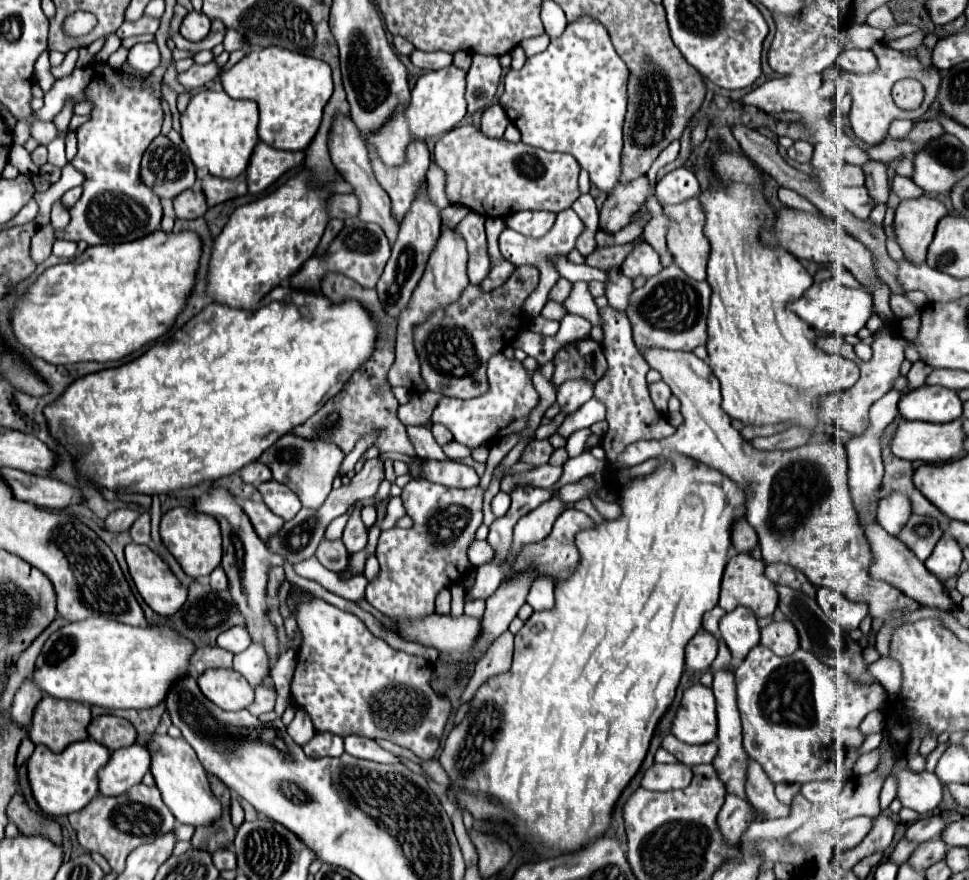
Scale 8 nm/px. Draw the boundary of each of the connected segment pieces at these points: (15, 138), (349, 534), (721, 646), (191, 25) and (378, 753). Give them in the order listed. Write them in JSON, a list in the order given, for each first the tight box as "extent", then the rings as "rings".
[{"extent":[12,121,32,145],"rings":[[[18,121],[16,127],[12,129],[12,143],[14,145],[24,145],[30,139],[30,125],[32,121]]]},{"extent":[342,511,368,553],"rings":[[[356,511],[352,513],[352,517],[348,521],[348,527],[344,529],[342,541],[344,541],[346,549],[348,549],[348,553],[358,553],[358,551],[362,551],[366,547],[366,543],[368,543],[368,529],[362,523],[360,513],[356,513]]]},{"extent":[712,637,732,671],"rings":[[[718,637],[718,657],[712,663],[712,671],[714,669],[730,669],[732,667],[732,657],[730,657],[730,649],[726,647],[726,643]]]},{"extent":[180,11,210,41],"rings":[[[192,11],[184,17],[182,27],[180,27],[182,37],[186,37],[188,41],[200,41],[210,33],[210,19],[204,13]]]},{"extent":[344,735,398,763],"rings":[[[350,735],[344,739],[346,745],[346,753],[360,757],[360,759],[370,759],[370,761],[378,761],[378,763],[394,763],[398,761],[396,755],[384,751],[376,741],[366,739],[366,737],[358,737],[358,735]]]}]

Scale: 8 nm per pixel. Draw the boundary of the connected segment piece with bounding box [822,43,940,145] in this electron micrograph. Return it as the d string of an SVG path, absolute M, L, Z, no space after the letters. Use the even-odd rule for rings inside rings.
M874 43L872 51L874 51L874 55L878 59L878 67L874 71L870 71L870 73L850 73L850 71L840 71L840 69L832 67L832 69L828 69L824 73L824 85L822 85L824 91L834 91L836 89L836 81L844 81L846 83L848 93L852 95L852 111L850 111L852 131L854 131L854 135L858 139L862 139L868 145L876 145L876 143L880 143L888 135L888 125L890 125L892 119L918 121L926 113L926 109L930 107L930 103L936 99L938 85L940 85L940 79L938 79L936 71L928 71L912 55L896 51L896 49L888 47L886 43ZM906 77L912 77L912 79L920 81L922 87L924 87L924 93L926 93L922 105L916 111L904 111L892 99L892 85L896 81L900 81L900 79L906 79Z

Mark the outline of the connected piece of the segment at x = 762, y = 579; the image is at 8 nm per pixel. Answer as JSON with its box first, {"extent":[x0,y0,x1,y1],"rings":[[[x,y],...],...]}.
{"extent":[718,553,778,617],"rings":[[[736,553],[728,561],[728,565],[724,569],[724,575],[722,575],[722,591],[720,591],[718,605],[724,611],[734,611],[738,605],[744,605],[744,607],[750,607],[758,617],[770,617],[774,613],[774,609],[776,609],[776,603],[778,603],[776,583],[770,581],[764,575],[764,563],[758,561],[758,559],[754,559],[748,553]]]}

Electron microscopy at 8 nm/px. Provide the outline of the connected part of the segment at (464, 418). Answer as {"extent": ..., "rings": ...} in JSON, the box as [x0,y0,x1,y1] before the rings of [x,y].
{"extent":[432,353,540,451],"rings":[[[504,353],[492,355],[488,361],[488,391],[476,399],[452,399],[442,397],[432,413],[432,423],[442,423],[454,435],[454,439],[466,445],[470,451],[490,445],[500,437],[522,433],[528,427],[530,413],[538,407],[540,395],[526,367],[518,359],[508,359]]]}

